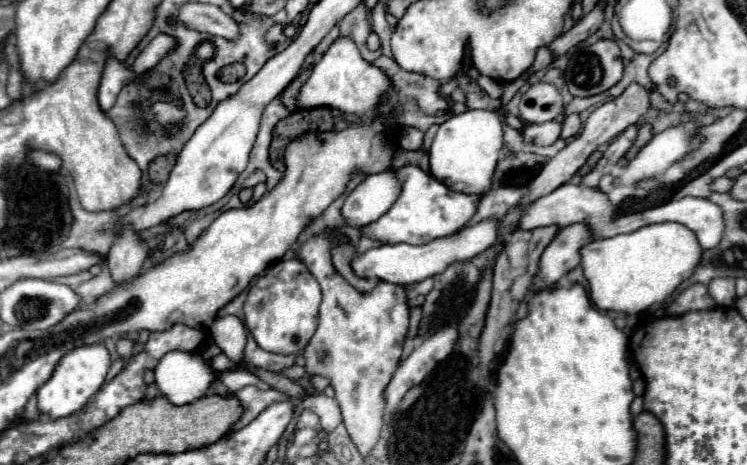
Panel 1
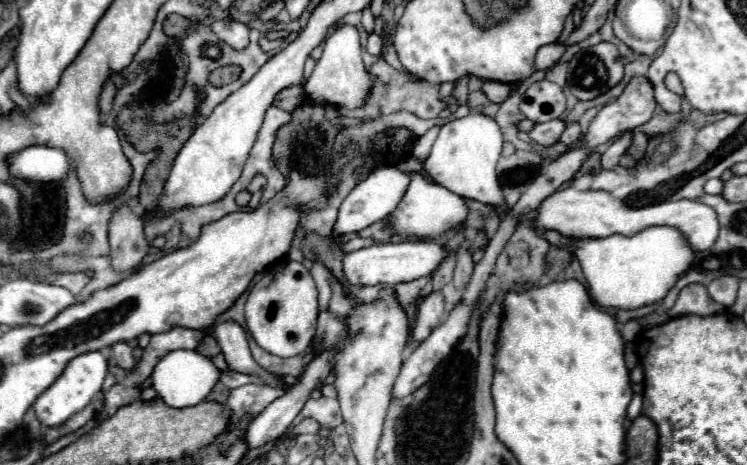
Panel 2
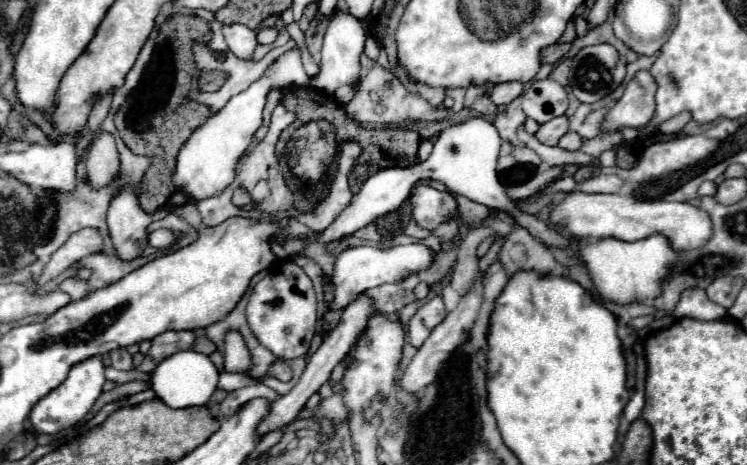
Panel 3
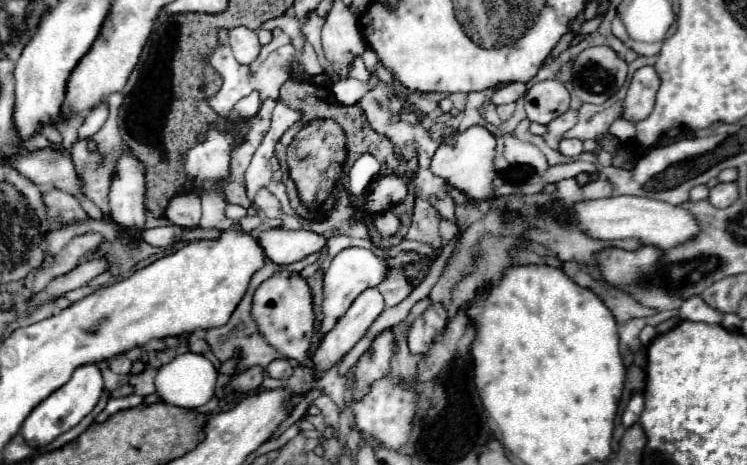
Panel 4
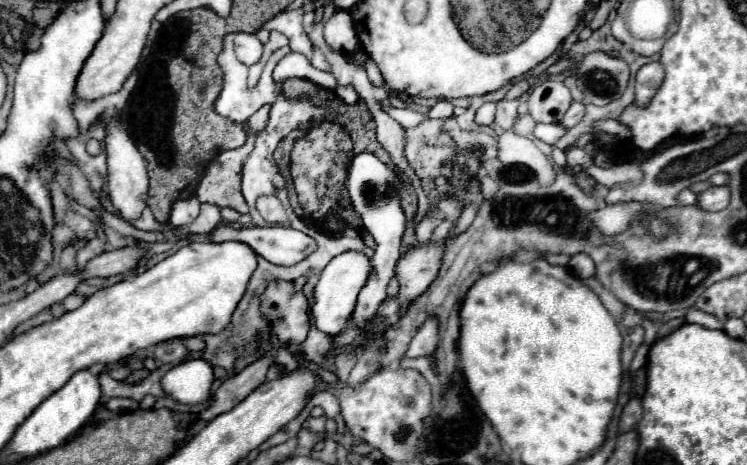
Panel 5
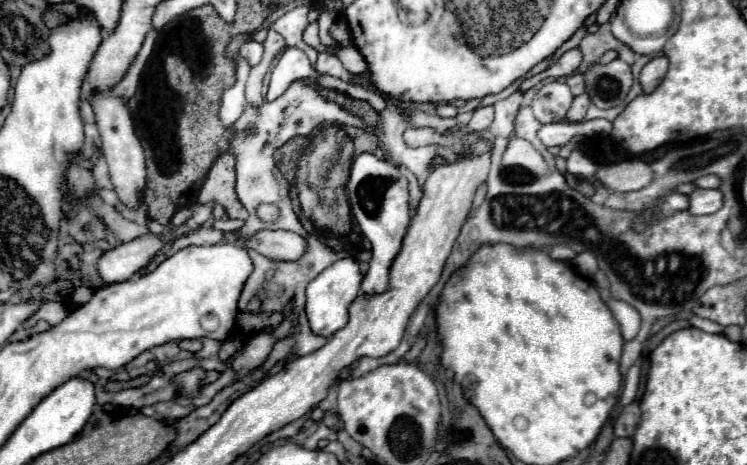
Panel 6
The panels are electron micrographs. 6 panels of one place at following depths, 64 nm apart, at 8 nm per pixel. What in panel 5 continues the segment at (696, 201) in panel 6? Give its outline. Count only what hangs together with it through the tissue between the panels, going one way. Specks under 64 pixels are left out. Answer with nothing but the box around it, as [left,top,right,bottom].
[698,186,730,212]

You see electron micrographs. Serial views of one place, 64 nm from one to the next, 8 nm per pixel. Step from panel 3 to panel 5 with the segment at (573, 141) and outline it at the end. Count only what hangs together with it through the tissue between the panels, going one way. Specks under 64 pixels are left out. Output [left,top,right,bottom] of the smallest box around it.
[566,146,594,168]

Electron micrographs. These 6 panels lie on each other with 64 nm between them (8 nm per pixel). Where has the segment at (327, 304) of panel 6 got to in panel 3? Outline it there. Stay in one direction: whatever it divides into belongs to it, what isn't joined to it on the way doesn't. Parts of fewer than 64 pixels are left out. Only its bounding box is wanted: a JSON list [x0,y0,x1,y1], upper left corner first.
[328,244,434,310]

